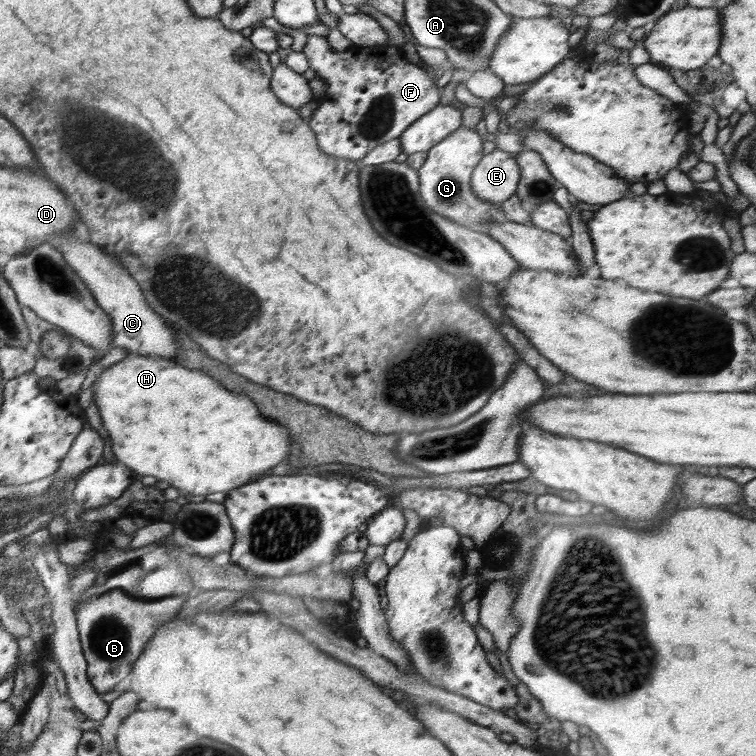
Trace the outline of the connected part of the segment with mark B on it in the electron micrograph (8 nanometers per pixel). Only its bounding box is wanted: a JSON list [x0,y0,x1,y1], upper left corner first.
[77,590,186,694]

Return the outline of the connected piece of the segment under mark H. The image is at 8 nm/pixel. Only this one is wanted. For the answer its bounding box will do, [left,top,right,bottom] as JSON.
[92,354,294,496]

